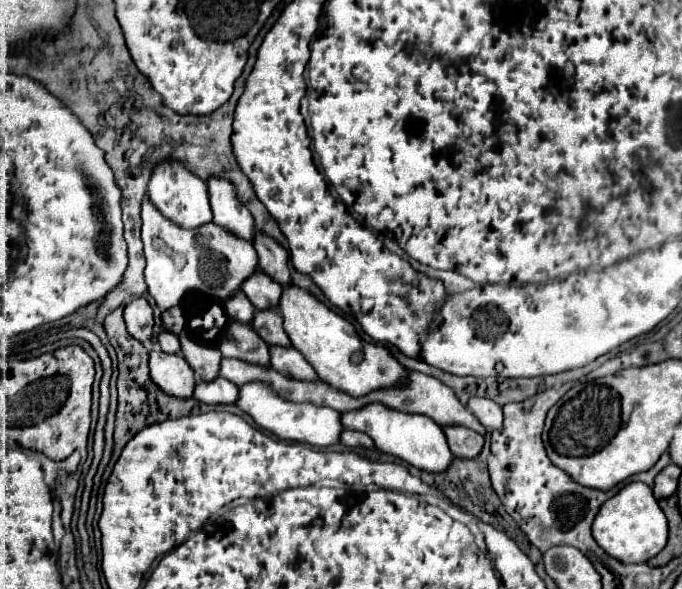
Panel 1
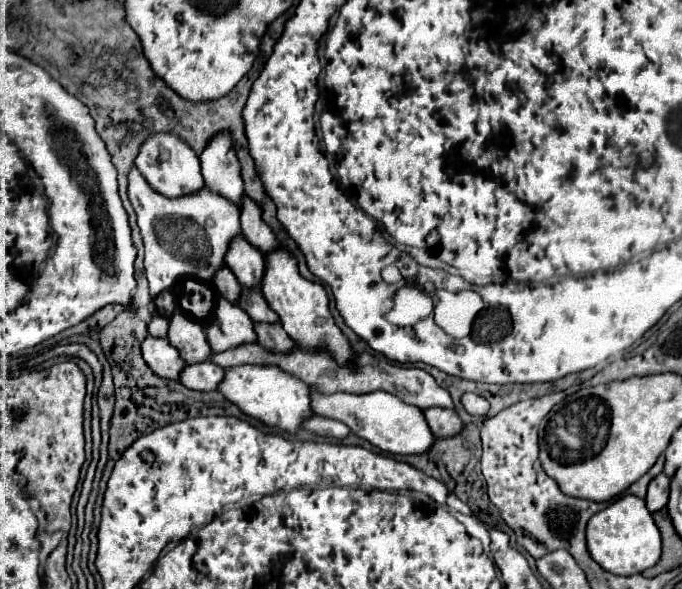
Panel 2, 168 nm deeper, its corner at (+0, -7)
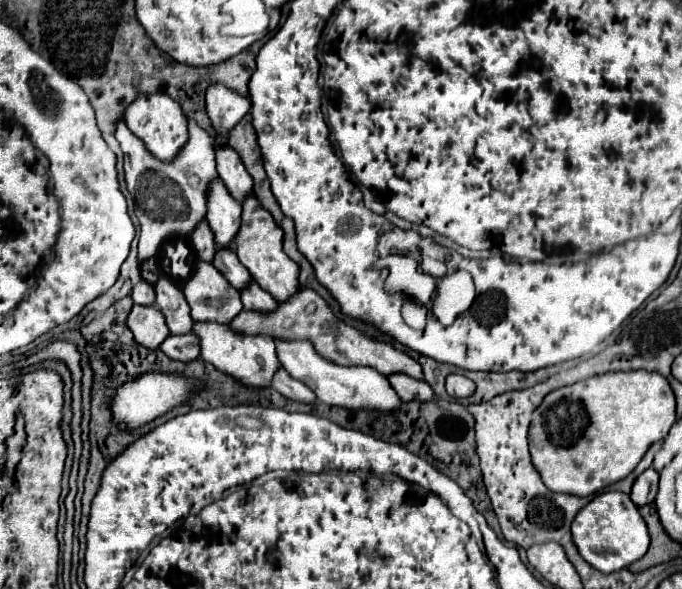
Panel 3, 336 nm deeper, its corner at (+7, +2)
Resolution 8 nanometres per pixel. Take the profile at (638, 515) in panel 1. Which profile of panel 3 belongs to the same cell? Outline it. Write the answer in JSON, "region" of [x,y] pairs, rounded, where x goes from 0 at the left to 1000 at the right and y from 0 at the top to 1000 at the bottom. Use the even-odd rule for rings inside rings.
{"region":[[[891,834],[874,840],[839,885],[839,919],[859,956],[865,956],[880,973],[903,973],[918,966],[950,935],[953,912],[944,881],[938,878],[933,857],[918,837]]]}

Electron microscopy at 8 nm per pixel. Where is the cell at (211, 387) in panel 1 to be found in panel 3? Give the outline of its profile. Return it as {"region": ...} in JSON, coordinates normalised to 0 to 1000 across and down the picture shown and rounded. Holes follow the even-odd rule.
{"region":[[[284,565],[249,569],[243,579],[238,579],[235,593],[258,613],[282,613],[293,603],[293,576]]]}

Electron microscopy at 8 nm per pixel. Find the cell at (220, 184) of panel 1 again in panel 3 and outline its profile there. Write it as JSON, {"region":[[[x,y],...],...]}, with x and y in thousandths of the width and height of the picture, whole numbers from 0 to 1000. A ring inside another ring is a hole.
{"region":[[[311,141],[302,151],[302,188],[320,222],[317,243],[331,243],[334,222],[367,188],[367,171],[326,141]]]}

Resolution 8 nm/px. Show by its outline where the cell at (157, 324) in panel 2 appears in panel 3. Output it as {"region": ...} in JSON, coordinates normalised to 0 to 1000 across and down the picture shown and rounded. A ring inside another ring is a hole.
{"region":[[[202,477],[202,484],[196,484],[194,491],[194,508],[202,518],[223,518],[226,514],[226,487],[217,477]]]}

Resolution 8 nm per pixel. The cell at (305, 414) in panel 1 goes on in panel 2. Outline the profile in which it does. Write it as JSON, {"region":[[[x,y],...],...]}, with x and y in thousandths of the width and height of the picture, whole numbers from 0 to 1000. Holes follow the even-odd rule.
{"region":[[[348,621],[330,632],[330,645],[321,655],[321,666],[342,683],[356,703],[383,713],[394,727],[409,727],[424,737],[435,737],[444,727],[444,716],[453,713],[462,699],[456,693],[453,655],[441,645],[418,635],[403,621]]]}

